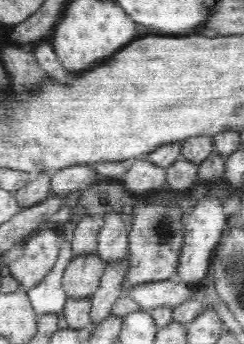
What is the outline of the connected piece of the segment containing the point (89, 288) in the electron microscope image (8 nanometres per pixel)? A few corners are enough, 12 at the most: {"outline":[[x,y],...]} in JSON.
{"outline":[[98,253],[76,256],[62,280],[69,298],[90,298],[106,269]]}

